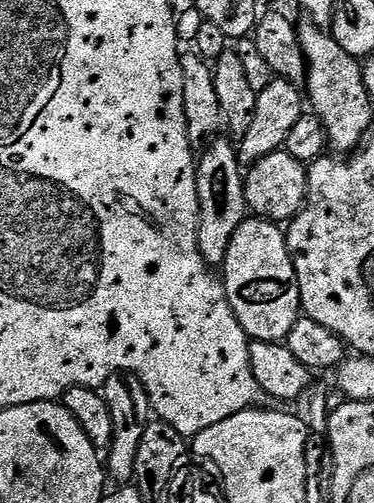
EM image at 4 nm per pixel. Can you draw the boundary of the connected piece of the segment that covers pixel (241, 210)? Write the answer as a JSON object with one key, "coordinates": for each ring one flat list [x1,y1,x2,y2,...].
{"coordinates":[[227,139,212,141,198,158,195,178,199,200,199,250,208,265,219,267,229,251,229,243,233,243,233,235,237,235,237,227,249,217,243,186,245,169,236,146]]}

